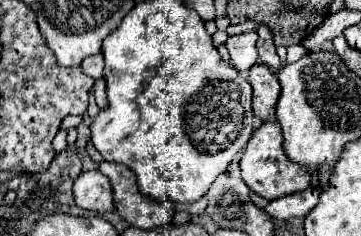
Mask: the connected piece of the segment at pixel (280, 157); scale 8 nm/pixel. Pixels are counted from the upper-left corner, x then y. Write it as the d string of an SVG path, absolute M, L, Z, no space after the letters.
M263 122L253 136L249 138L249 144L241 156L241 174L245 184L257 192L259 196L267 198L267 200L275 200L281 198L285 194L295 194L301 192L309 186L311 182L311 172L305 170L305 166L295 164L293 160L287 158L285 150L283 150L283 136L281 136L281 128L277 122Z

